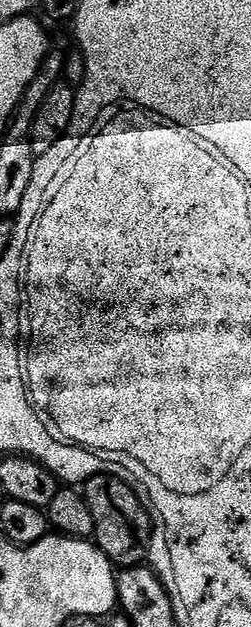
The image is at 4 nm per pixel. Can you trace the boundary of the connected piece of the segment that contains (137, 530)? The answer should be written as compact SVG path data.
M94 476L85 481L84 495L88 510L92 510L94 523L93 543L110 560L110 563L122 568L141 565L147 559L150 548L152 523L142 500L121 476Z

